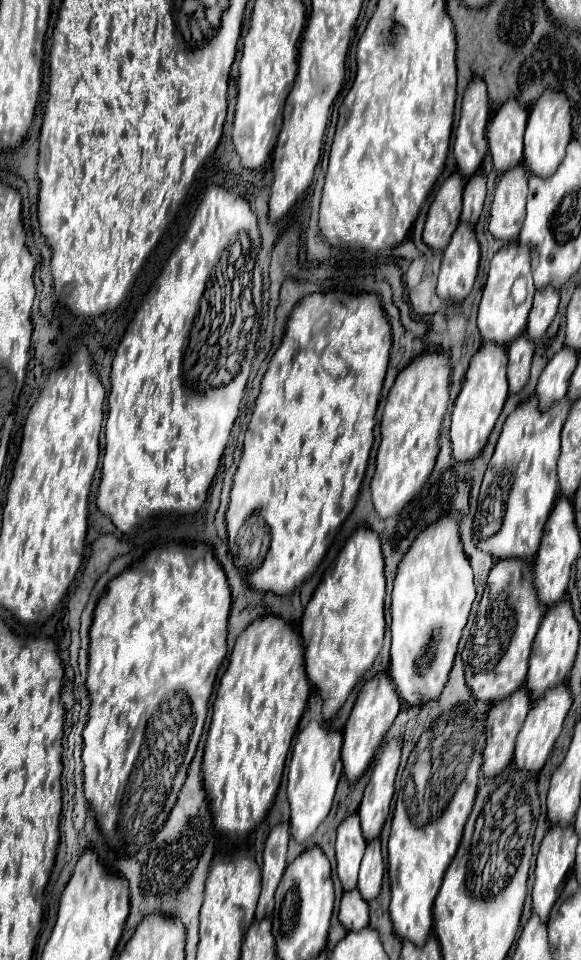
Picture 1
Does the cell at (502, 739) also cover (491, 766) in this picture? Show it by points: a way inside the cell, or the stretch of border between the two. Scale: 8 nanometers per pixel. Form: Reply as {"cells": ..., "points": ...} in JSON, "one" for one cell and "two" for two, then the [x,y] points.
{"cells":"one","points":[[499,761]]}

